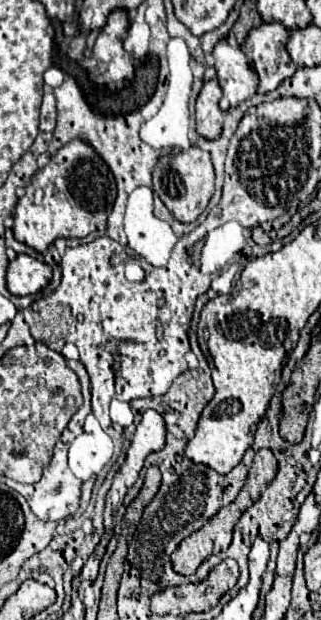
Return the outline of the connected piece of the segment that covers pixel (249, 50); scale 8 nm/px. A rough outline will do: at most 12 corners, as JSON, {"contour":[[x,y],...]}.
{"contour":[[280,22],[252,28],[244,54],[260,76],[258,92],[296,72]]}

